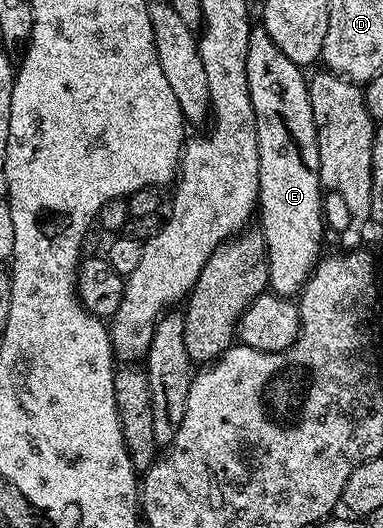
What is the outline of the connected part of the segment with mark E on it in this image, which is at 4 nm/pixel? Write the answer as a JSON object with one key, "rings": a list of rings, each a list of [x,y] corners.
{"rings":[[[252,28],[249,35],[249,55],[247,56],[247,74],[249,75],[249,95],[253,99],[253,115],[257,119],[257,151],[259,152],[259,204],[257,206],[257,217],[259,221],[258,228],[261,230],[265,239],[265,247],[267,248],[267,261],[269,263],[269,277],[267,283],[270,292],[276,293],[279,297],[288,299],[294,298],[303,292],[303,284],[309,280],[311,273],[315,270],[315,266],[321,260],[321,252],[319,248],[323,245],[323,197],[325,198],[325,190],[319,184],[319,144],[317,143],[317,127],[313,123],[313,107],[309,103],[309,91],[307,90],[309,81],[305,76],[304,70],[297,63],[293,63],[293,59],[289,59],[289,55],[285,55],[285,51],[281,51],[281,47],[277,47],[277,43],[273,43],[273,39],[269,39],[269,35],[263,28]]]}

